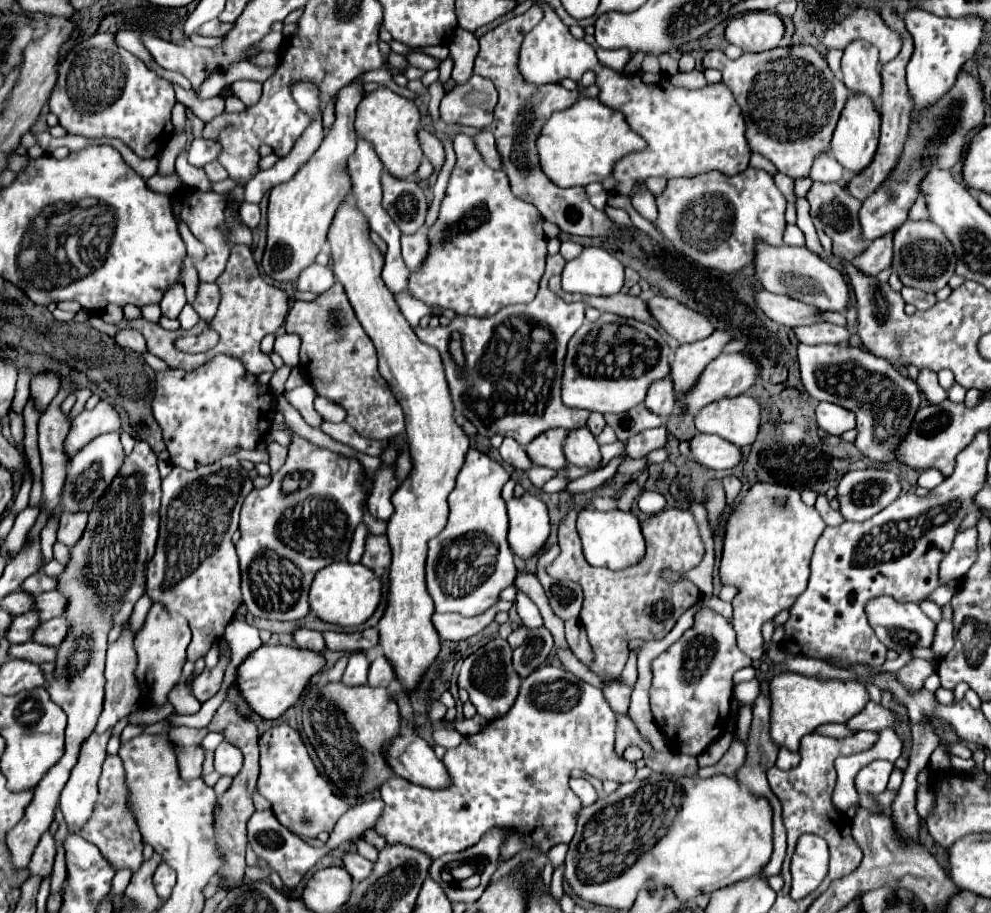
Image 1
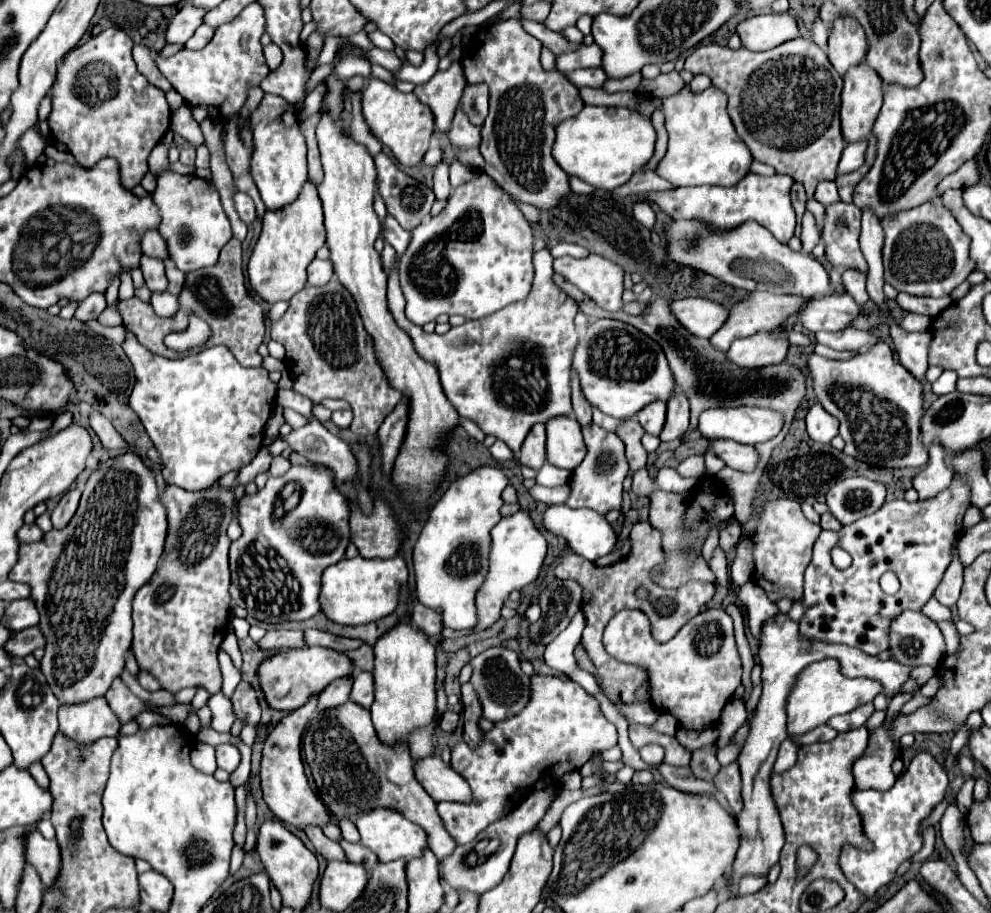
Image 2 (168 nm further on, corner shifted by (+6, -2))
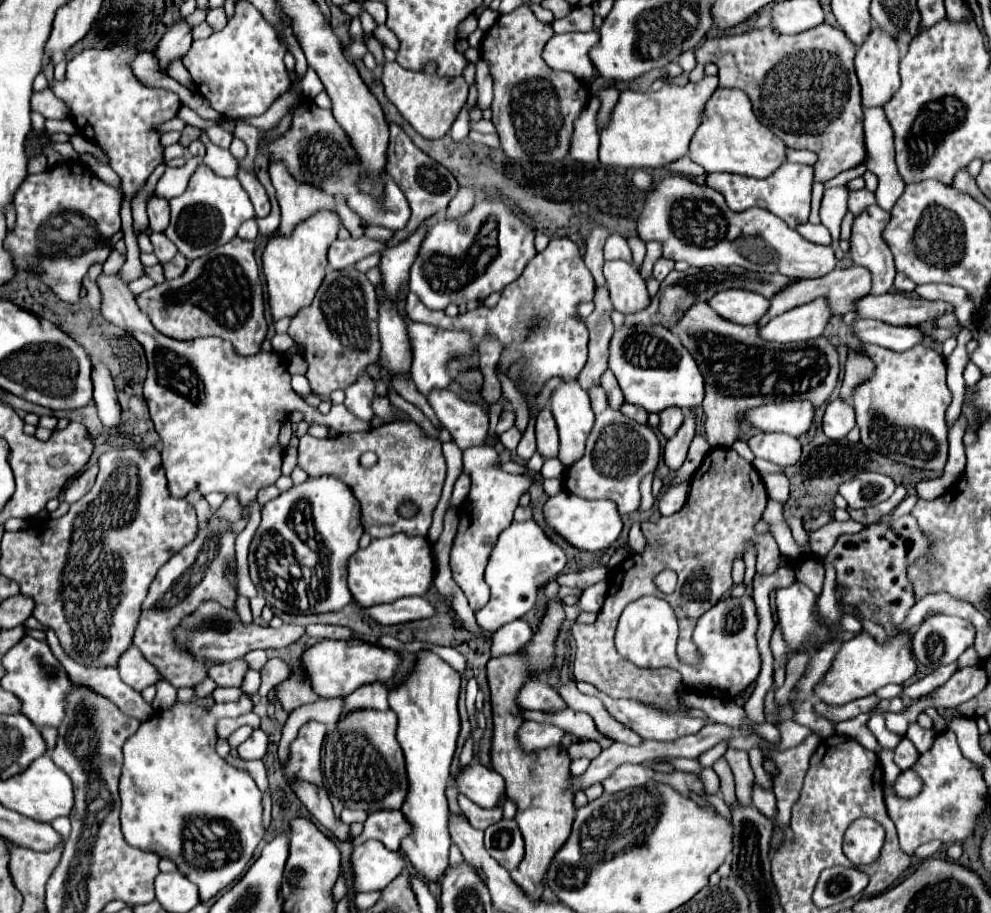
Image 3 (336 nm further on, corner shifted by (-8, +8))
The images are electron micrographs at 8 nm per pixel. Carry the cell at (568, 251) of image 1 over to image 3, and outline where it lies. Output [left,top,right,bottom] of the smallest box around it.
[604,233,632,263]

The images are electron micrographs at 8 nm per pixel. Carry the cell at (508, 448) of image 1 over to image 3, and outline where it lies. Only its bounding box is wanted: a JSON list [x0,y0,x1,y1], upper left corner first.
[500,427,522,451]

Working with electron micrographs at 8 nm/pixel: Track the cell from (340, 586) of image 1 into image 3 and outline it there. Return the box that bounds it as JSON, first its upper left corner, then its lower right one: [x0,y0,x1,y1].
[348,533,432,607]

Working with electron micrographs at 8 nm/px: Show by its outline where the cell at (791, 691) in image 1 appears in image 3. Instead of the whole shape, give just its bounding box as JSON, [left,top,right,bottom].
[814,633,916,705]

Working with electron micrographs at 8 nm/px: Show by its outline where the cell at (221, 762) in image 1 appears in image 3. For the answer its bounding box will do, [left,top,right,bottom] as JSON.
[238,729,268,761]

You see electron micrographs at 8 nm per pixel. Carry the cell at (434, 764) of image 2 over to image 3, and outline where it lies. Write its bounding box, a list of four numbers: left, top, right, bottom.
[454,763,504,807]

